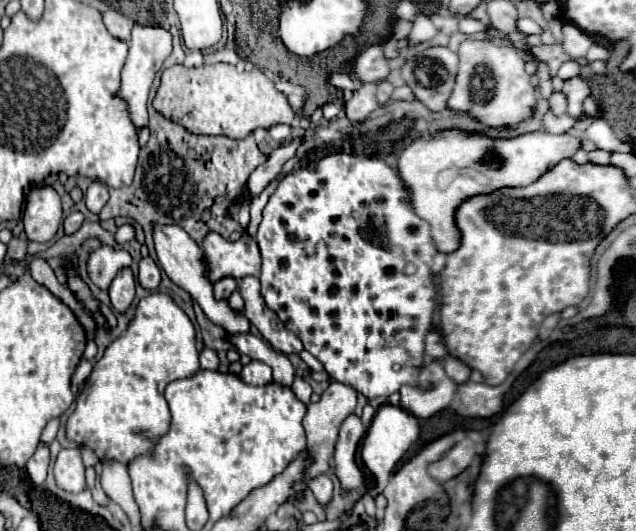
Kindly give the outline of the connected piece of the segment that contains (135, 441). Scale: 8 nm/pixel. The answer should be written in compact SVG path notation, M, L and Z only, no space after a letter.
M152 292L138 302L134 320L128 324L126 332L116 338L106 348L104 356L94 364L94 370L88 378L88 394L82 392L78 396L76 410L66 420L66 438L78 446L92 448L100 460L118 460L128 464L134 456L146 454L170 426L170 410L162 394L166 384L178 378L194 376L198 370L200 362L190 318L172 302L168 294Z

